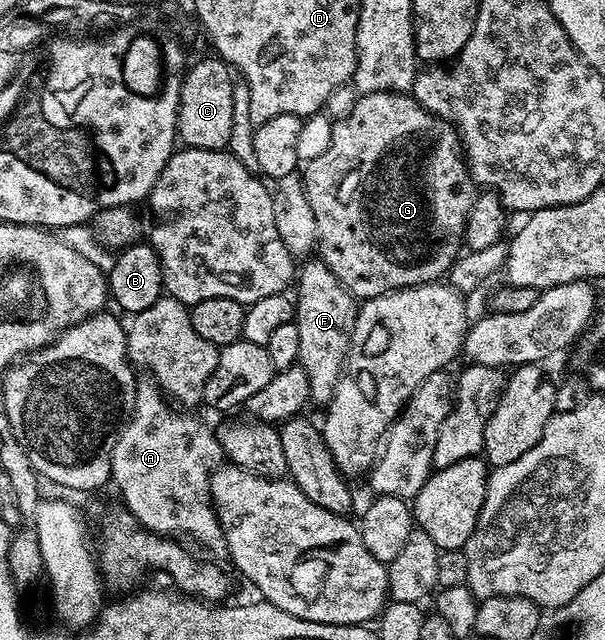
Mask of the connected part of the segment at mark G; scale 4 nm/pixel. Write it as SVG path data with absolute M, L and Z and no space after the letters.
M366 93L356 99L358 101L350 107L349 114L334 127L333 134L329 137L329 146L303 169L303 180L311 211L315 211L320 260L324 261L326 267L337 276L339 283L343 283L343 287L347 287L354 297L368 299L409 289L413 285L428 285L444 278L462 252L465 224L471 207L479 196L479 189L469 173L461 138L448 121L442 121L435 114L427 112L412 95L405 93Z

